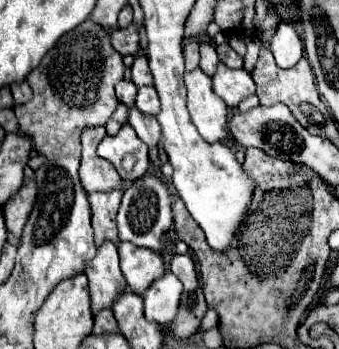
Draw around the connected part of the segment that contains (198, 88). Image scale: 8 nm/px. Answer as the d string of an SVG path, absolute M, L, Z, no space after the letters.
M195 69L191 73L185 73L185 87L189 95L187 107L191 113L191 121L195 123L199 135L207 143L227 139L229 109L219 97L215 97L211 89L211 79L201 69Z

